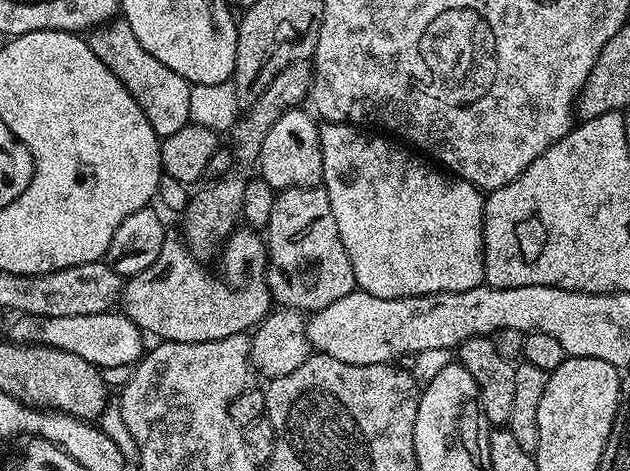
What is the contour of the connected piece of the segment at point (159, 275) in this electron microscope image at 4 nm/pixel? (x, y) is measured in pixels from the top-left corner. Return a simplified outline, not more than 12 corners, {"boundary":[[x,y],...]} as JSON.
{"boundary":[[166,231],[120,311],[158,341],[240,336],[270,315],[267,244],[234,231],[237,285]]}

